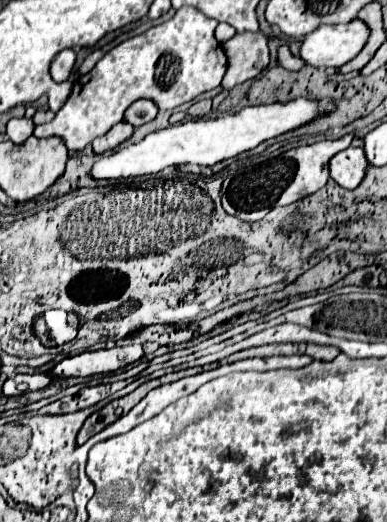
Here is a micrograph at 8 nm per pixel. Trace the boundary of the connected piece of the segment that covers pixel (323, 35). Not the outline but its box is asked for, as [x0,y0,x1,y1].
[299,21,369,67]

